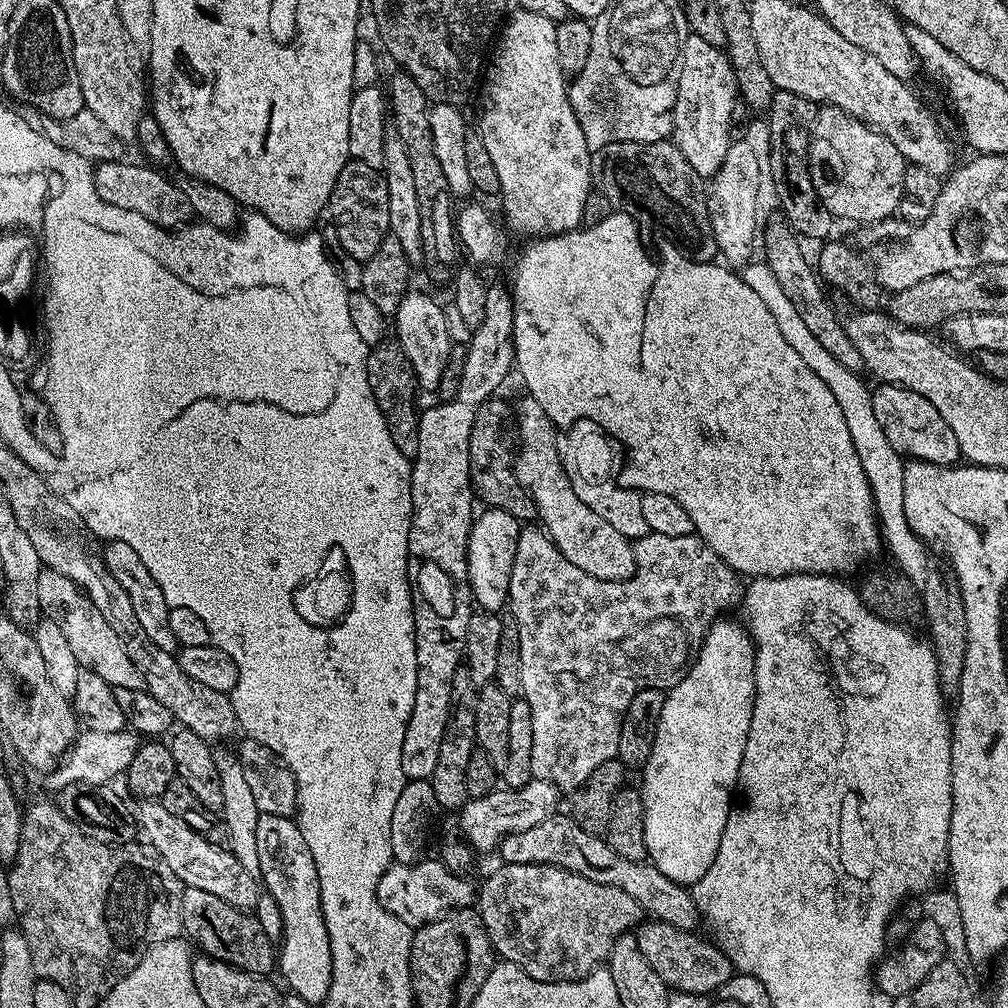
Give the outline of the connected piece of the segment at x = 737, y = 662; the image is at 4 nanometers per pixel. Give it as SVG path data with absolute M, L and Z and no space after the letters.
M721 618L708 628L700 648L694 654L694 659L688 665L686 673L679 682L672 688L667 689L662 706L662 718L658 722L658 730L654 738L654 750L650 750L650 758L644 763L642 775L644 775L644 784L642 783L642 795L644 797L644 829L646 830L646 850L647 859L666 878L674 882L691 886L696 884L710 870L710 862L714 862L714 854L718 854L718 842L722 842L722 830L726 830L726 818L734 807L734 793L738 788L740 778L740 767L742 766L742 754L746 750L746 738L750 734L750 718L754 714L754 658L756 657L756 647L752 645L752 638L748 635L748 629L743 623L735 624L728 618Z

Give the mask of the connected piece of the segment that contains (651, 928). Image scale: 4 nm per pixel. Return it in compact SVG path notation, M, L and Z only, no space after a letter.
M648 918L636 925L634 935L638 950L642 950L654 974L658 974L658 978L662 978L672 992L706 994L718 990L734 975L730 958L720 945L711 939L703 940L696 932L687 932L678 926L670 926L670 922Z

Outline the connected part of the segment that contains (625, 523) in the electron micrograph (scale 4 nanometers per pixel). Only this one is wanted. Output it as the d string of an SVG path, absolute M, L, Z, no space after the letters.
M577 420L571 428L565 428L557 435L556 445L560 461L566 470L566 478L570 478L570 486L574 486L574 494L578 494L578 498L582 498L582 502L586 502L586 506L598 514L598 518L610 522L610 526L614 526L614 530L618 530L618 534L627 540L635 542L648 535L646 518L642 518L641 493L617 484L614 464L612 468L614 444L608 433L601 428L599 420Z

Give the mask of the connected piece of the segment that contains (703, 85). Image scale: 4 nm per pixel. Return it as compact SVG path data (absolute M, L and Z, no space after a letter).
M689 34L682 54L676 105L672 111L671 139L701 178L711 178L722 166L730 143L728 132L734 123L732 111L738 105L736 79L727 51Z

